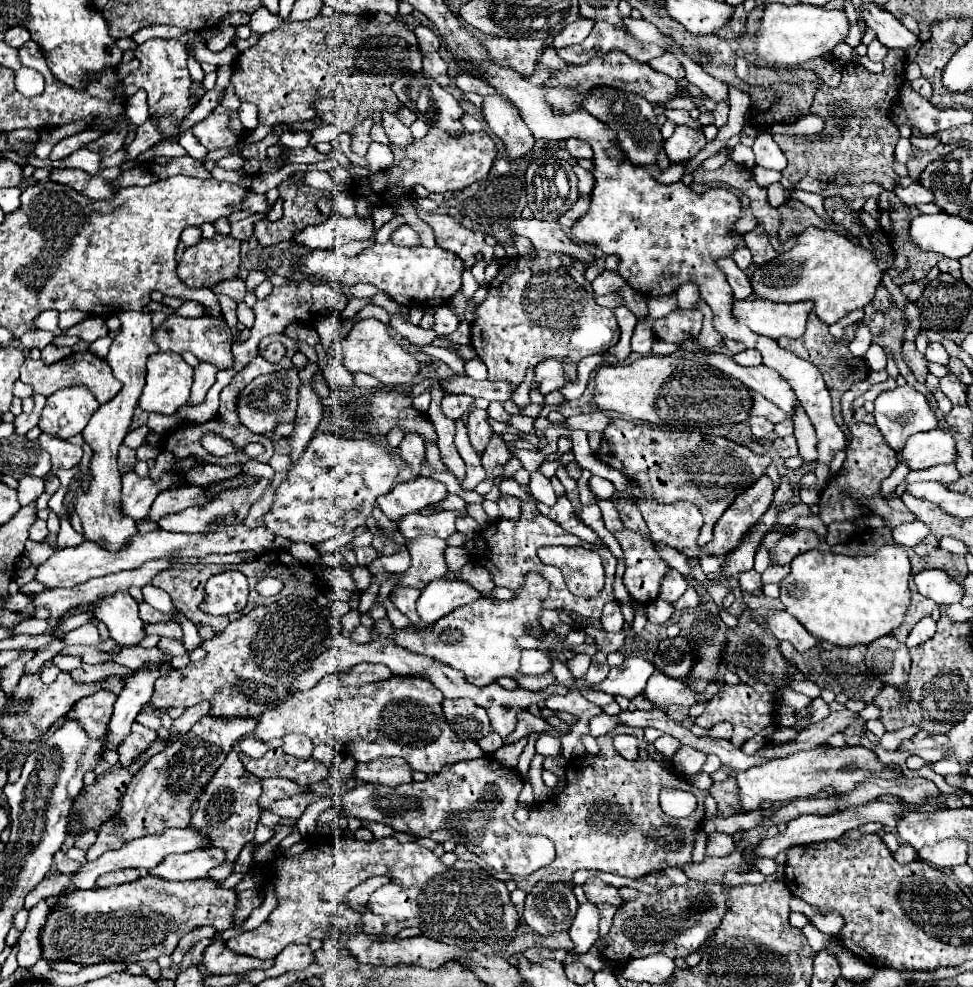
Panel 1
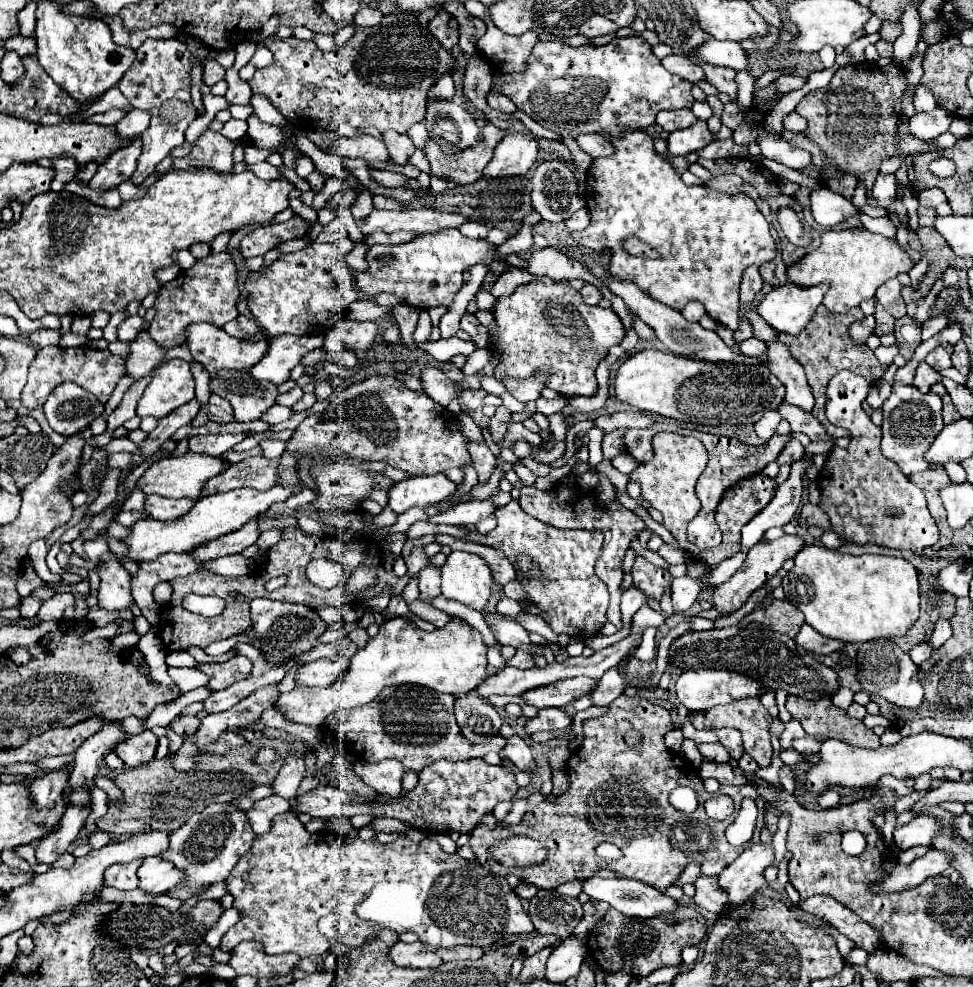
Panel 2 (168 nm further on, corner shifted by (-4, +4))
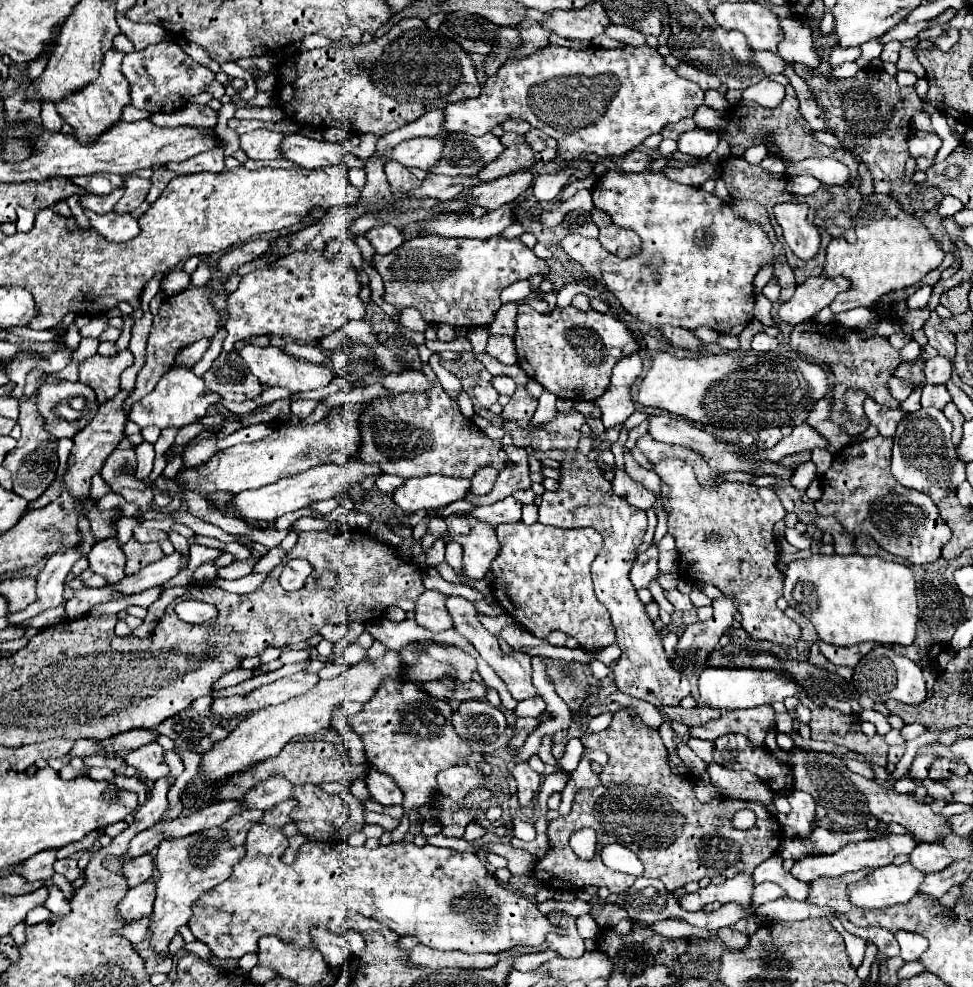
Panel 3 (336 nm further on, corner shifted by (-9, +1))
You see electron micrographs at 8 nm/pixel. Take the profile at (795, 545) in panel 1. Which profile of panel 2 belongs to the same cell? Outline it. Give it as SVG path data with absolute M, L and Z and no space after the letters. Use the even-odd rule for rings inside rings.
M782 536L778 540L772 540L772 542L758 542L758 546L752 546L746 554L746 562L738 568L738 572L726 580L724 584L716 586L714 588L714 594L712 594L712 602L714 602L714 608L720 612L720 614L732 614L736 612L748 598L754 590L758 590L770 576L776 574L776 570L782 568L782 562L788 560L788 558L794 558L796 556L796 550L802 550L804 548L804 540L800 536Z

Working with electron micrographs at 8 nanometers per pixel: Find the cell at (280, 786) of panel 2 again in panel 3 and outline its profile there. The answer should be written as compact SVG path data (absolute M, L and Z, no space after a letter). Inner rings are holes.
M273 775L267 781L255 785L245 797L243 801L247 803L247 809L255 807L255 809L271 809L277 803L289 799L293 795L293 785L291 781L287 781L281 775Z

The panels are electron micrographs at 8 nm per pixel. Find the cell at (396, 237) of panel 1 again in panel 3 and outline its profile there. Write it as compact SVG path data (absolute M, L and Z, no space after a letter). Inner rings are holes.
M379 225L379 227L373 227L365 233L365 237L371 241L375 253L379 255L385 255L385 253L391 253L393 249L397 249L405 237L401 233L401 229L393 227L393 225Z

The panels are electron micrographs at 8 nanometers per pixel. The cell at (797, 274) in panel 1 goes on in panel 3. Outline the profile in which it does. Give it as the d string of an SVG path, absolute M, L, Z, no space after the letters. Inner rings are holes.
M871 195L863 199L857 213L857 241L847 243L843 237L837 237L827 245L823 275L830 278L841 275L851 281L851 287L845 293L839 293L829 308L837 315L859 305L871 307L883 293L905 289L921 281L929 271L941 265L943 257L945 253L937 247L937 241L921 221L903 213L895 199L887 195Z

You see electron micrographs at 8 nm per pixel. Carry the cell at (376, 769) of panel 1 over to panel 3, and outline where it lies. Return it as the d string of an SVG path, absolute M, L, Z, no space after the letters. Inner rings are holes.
M371 767L367 773L367 789L371 797L381 805L399 805L403 801L403 793L395 781L391 781L391 777L385 773L375 771L375 767Z

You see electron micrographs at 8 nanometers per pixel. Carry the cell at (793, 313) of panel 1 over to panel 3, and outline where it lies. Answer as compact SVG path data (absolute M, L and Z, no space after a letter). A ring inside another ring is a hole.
M809 277L805 283L797 285L795 295L779 307L779 319L787 325L799 325L807 319L813 319L823 307L845 291L851 283L843 277L827 279L827 277Z

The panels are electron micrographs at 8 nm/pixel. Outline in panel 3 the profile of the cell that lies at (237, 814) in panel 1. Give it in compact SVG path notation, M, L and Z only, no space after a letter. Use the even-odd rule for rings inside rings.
M207 829L193 833L191 837L171 839L163 841L159 845L155 865L159 869L159 881L157 881L157 899L153 907L153 923L151 923L151 949L159 951L161 955L167 955L167 945L177 935L181 925L187 925L191 919L191 909L195 901L207 893L207 889L213 889L215 885L223 883L225 877L231 875L231 869L239 857L243 857L243 847L233 847L225 837L223 829Z

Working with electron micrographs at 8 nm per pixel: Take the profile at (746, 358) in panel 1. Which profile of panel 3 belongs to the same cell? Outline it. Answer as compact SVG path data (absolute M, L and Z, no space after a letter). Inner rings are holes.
M757 333L753 337L753 343L751 343L753 351L773 351L775 347L777 347L777 339L769 337L769 335L763 335L763 333Z

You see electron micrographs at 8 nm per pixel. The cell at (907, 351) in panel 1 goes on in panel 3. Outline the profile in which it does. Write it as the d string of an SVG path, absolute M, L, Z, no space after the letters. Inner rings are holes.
M927 383L923 387L921 407L937 407L937 409L943 409L949 401L951 401L951 397L949 397L945 385L931 385L931 383Z

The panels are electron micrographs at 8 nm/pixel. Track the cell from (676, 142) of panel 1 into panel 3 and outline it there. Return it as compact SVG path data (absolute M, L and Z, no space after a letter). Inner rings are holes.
M693 129L689 133L683 133L677 141L681 153L695 155L701 159L705 159L711 151L715 151L717 143L719 143L719 135L715 131L707 131L707 129Z

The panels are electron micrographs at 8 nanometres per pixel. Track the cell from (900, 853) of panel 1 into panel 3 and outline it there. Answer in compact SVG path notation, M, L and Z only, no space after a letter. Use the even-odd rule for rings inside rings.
M919 843L915 851L911 853L911 865L925 873L943 871L947 865L951 865L951 857L943 845L933 843Z

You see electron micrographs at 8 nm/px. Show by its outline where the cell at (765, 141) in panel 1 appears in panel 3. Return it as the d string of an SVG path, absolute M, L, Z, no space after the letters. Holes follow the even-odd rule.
M811 157L803 161L785 161L787 175L813 175L823 185L845 185L849 181L849 169L831 157Z

